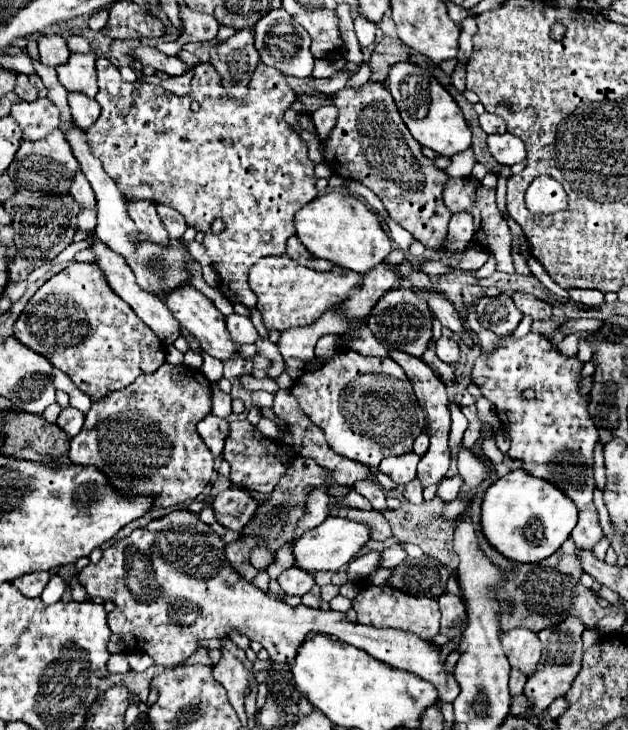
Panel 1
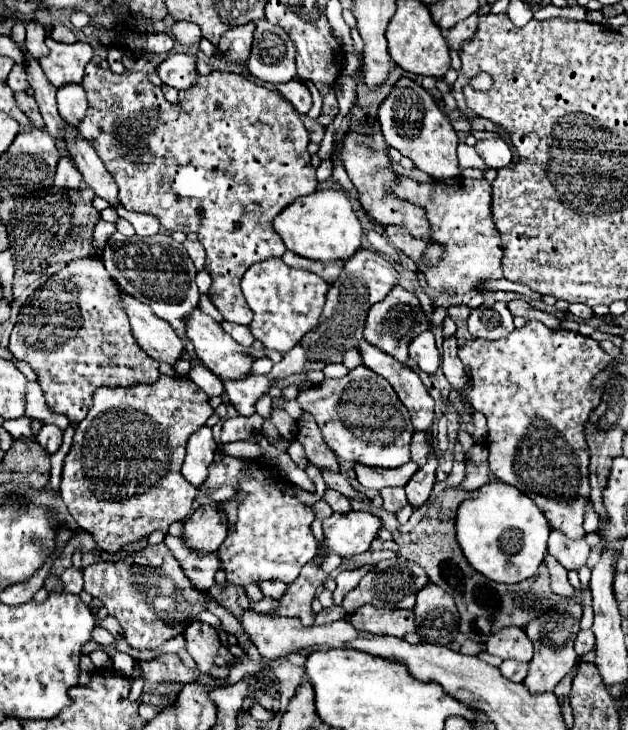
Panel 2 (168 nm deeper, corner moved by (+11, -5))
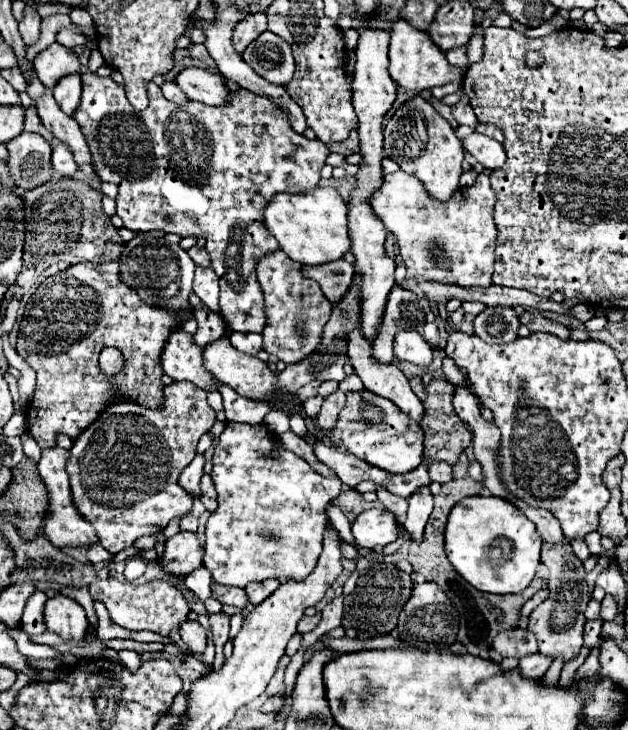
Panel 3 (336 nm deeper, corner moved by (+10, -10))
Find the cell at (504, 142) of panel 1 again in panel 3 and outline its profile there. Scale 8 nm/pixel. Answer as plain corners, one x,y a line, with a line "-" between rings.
473,132
471,136
463,138
461,144
463,144
465,152
469,152
473,158
477,158
477,162
481,162
485,168
495,170
495,168
503,166
507,160
503,146
495,138
483,136
479,132

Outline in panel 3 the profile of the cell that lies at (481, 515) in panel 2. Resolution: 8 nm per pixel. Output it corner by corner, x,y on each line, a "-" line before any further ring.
469,496
453,506
445,526
445,552
455,570
477,590
489,594
519,594
539,566
541,536
525,514
495,496

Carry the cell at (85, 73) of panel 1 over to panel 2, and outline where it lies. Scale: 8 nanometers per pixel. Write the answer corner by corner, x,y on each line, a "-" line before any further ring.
52,37
46,39
46,45
50,53
48,57
40,59
40,67
44,69
44,75
48,77
48,81
54,87
82,83
84,67
94,55
92,45
82,43
82,41
66,45
66,43
54,41

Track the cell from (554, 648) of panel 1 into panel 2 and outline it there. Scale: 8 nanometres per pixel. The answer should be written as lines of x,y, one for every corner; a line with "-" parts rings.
574,599
570,601
562,601
558,603
550,613
546,613
544,617
538,617
536,621
532,621
530,625
526,625
526,635
530,637
530,641
534,643
534,657
528,663
528,677
524,679
524,685
528,687
530,693
546,693
546,691
554,691
554,687
572,671
572,667
578,661
578,655
574,651
574,639
578,635
578,625
580,625
580,617
582,617
582,607
574,603

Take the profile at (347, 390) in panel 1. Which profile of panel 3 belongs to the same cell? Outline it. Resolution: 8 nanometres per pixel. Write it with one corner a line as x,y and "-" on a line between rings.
363,390
347,394
347,406
343,408
337,426
333,428
333,442
337,448
355,454
357,458
381,470
405,474
421,464
424,432
417,422
413,422
411,418
407,418
407,414
403,414
397,406
393,406
393,402

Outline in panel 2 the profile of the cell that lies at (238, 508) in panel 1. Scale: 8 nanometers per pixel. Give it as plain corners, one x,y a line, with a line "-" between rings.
202,505
184,521
184,539
186,545
210,553
220,547
224,537
228,535
228,519
226,513
216,505

